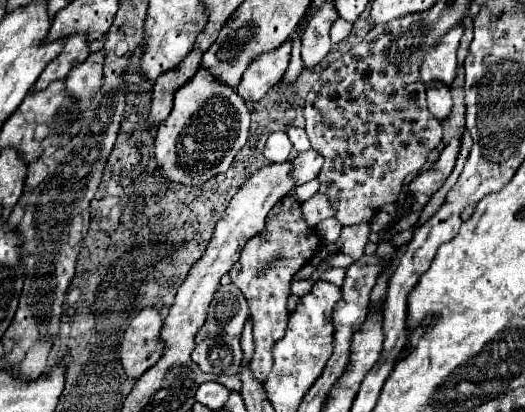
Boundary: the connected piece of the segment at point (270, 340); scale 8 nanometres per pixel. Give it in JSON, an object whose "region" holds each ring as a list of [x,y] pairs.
{"region":[[[284,197],[274,209],[270,211],[270,217],[266,217],[266,229],[258,235],[254,235],[246,247],[242,249],[240,259],[232,265],[230,277],[232,283],[244,293],[252,323],[254,323],[254,355],[250,361],[250,369],[254,377],[264,383],[268,379],[268,373],[272,369],[274,357],[272,347],[276,341],[280,341],[288,327],[288,295],[290,295],[290,283],[294,273],[308,263],[308,259],[322,247],[318,235],[312,227],[308,227],[300,213],[300,201],[294,197]]]}

